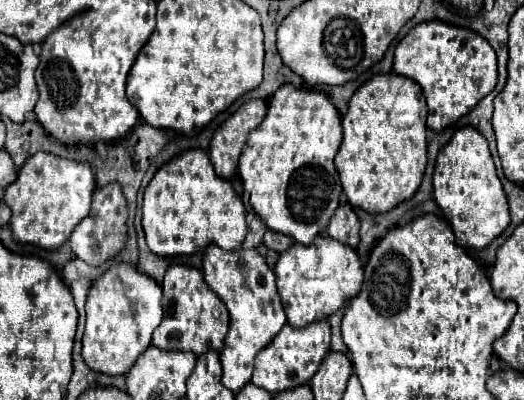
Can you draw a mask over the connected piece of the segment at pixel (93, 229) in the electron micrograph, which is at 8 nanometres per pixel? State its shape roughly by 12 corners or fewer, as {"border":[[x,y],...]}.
{"border":[[117,182],[93,194],[69,236],[73,254],[101,266],[123,252],[127,204]]}

